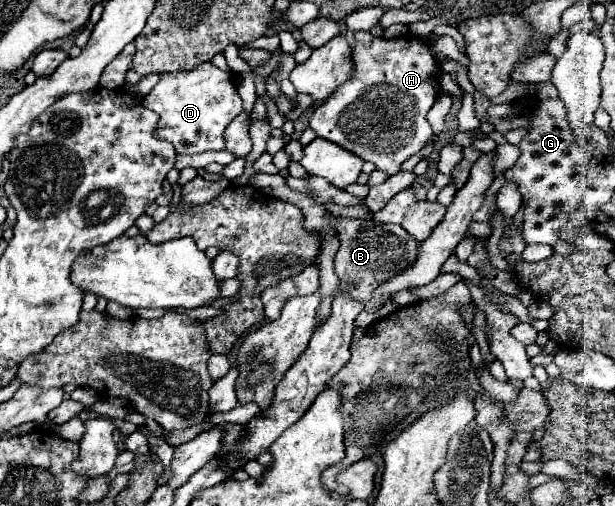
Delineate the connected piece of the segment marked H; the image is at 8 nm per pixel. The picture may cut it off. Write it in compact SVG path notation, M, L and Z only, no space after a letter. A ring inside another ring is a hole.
M405 36L397 40L385 40L385 38L373 38L369 44L355 42L353 44L353 62L355 72L349 82L345 82L333 96L329 96L323 104L319 104L313 110L313 116L309 120L309 128L313 132L349 152L355 156L369 160L377 166L377 170L383 170L387 174L397 174L399 166L423 150L427 142L433 140L433 128L425 120L425 114L431 110L431 106L437 100L437 84L439 84L439 62L429 52L429 48L421 42L417 36ZM363 110L373 110L371 116L363 122Z

